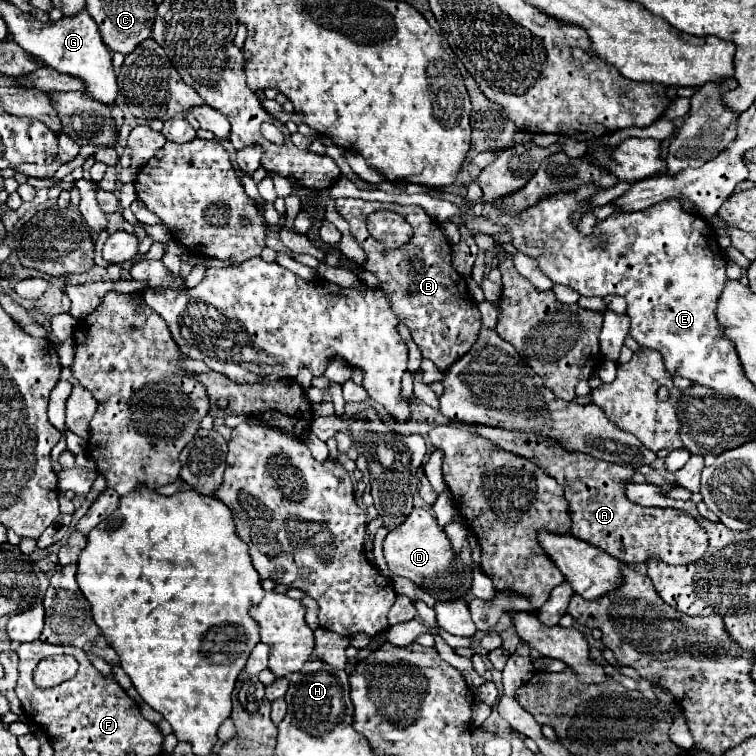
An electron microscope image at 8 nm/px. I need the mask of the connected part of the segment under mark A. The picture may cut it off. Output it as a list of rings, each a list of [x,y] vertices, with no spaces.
[[[474,426],[474,432],[492,440],[504,450],[534,462],[558,484],[562,484],[566,490],[564,496],[570,504],[572,536],[604,550],[612,558],[618,558],[626,564],[638,564],[646,562],[648,556],[656,556],[666,564],[692,564],[706,552],[706,532],[696,524],[694,518],[676,510],[644,508],[626,498],[624,480],[634,474],[632,468],[586,458],[584,454],[570,454],[562,450],[562,446],[554,446],[554,442],[538,438],[538,434],[508,432],[488,426]]]

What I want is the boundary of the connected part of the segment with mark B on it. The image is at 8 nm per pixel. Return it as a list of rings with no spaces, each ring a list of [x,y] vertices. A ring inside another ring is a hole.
[[[340,198],[340,200],[336,200],[336,210],[348,220],[352,236],[358,240],[358,244],[368,254],[368,260],[362,264],[362,268],[380,278],[380,282],[382,282],[380,288],[386,290],[386,294],[390,296],[390,304],[394,304],[394,312],[400,316],[400,320],[412,332],[412,340],[420,348],[422,356],[432,360],[440,372],[446,372],[456,360],[460,360],[472,348],[472,344],[476,342],[476,338],[480,334],[480,326],[482,324],[480,324],[480,312],[478,312],[476,304],[470,300],[470,296],[468,296],[466,280],[452,268],[450,242],[442,234],[440,224],[434,218],[430,218],[420,206],[400,206],[400,204],[382,204],[382,202],[364,202],[364,200],[354,200],[354,198]],[[350,206],[380,206],[382,210],[390,210],[390,212],[402,214],[402,218],[412,226],[414,238],[406,246],[402,246],[402,250],[386,250],[384,244],[374,240],[368,234],[368,230],[366,230],[368,212],[350,218]]]

